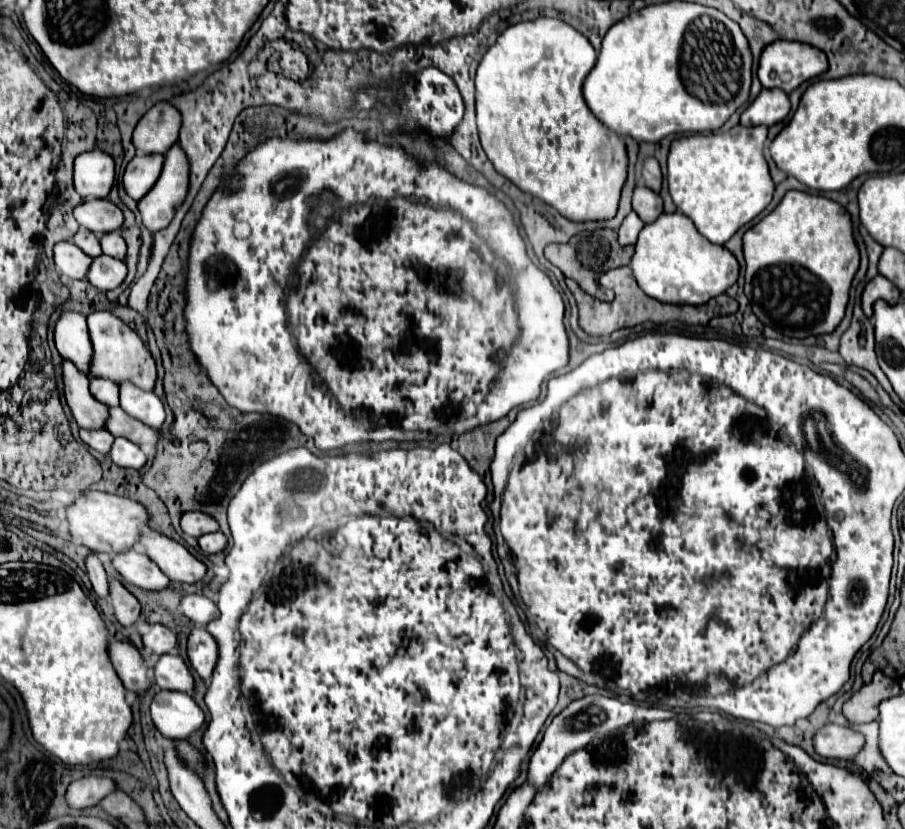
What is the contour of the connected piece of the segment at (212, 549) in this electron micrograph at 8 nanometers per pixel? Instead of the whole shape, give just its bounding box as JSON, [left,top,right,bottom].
[199,532,227,554]

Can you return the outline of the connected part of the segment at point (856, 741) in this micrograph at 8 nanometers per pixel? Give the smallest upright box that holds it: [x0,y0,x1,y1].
[813,724,863,760]

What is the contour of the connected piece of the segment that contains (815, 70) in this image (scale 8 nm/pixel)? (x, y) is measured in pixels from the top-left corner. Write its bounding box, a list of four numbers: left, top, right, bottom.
[757,40,827,94]

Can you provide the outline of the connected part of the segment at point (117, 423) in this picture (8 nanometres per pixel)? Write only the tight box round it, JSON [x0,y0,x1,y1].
[105,406,157,444]

